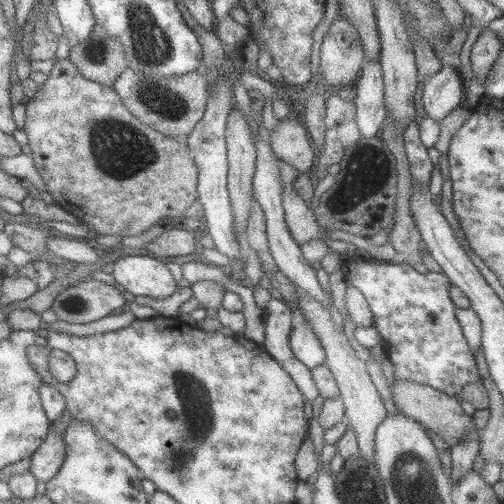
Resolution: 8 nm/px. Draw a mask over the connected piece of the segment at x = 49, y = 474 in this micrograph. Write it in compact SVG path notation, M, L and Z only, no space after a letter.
M50 426L46 440L30 456L29 472L37 482L47 483L60 470L65 456L65 440Z

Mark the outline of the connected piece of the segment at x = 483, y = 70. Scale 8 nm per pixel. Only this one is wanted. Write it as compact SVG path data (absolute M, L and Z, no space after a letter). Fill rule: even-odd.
M488 26L480 32L471 50L471 68L473 76L480 82L485 82L494 61L499 57L503 42Z

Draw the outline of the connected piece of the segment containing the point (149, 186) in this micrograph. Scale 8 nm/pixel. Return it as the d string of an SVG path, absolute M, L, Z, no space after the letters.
M68 58L60 59L54 65L53 69L47 74L48 79L44 85L39 86L37 93L30 99L25 101L26 105L26 121L23 130L28 135L30 149L32 149L31 158L34 160L34 167L38 171L38 175L42 177L44 185L46 185L47 193L52 195L56 205L70 211L70 214L77 216L82 222L91 227L97 234L110 234L112 236L136 236L144 234L150 230L154 223L163 218L184 217L186 208L190 208L192 203L197 200L197 185L199 171L192 160L189 149L185 144L176 142L173 137L166 137L164 134L158 133L150 126L143 124L138 118L134 117L121 101L118 93L111 87L103 85L99 82L91 81L84 78L73 62Z

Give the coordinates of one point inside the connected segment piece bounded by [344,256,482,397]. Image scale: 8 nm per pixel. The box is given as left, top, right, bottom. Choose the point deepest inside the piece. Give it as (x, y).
(413, 312)

